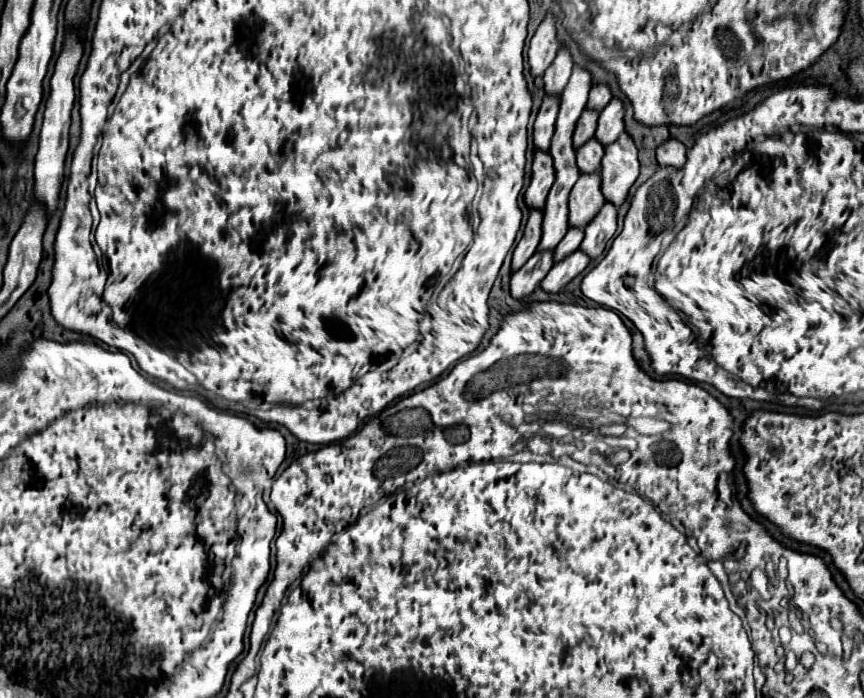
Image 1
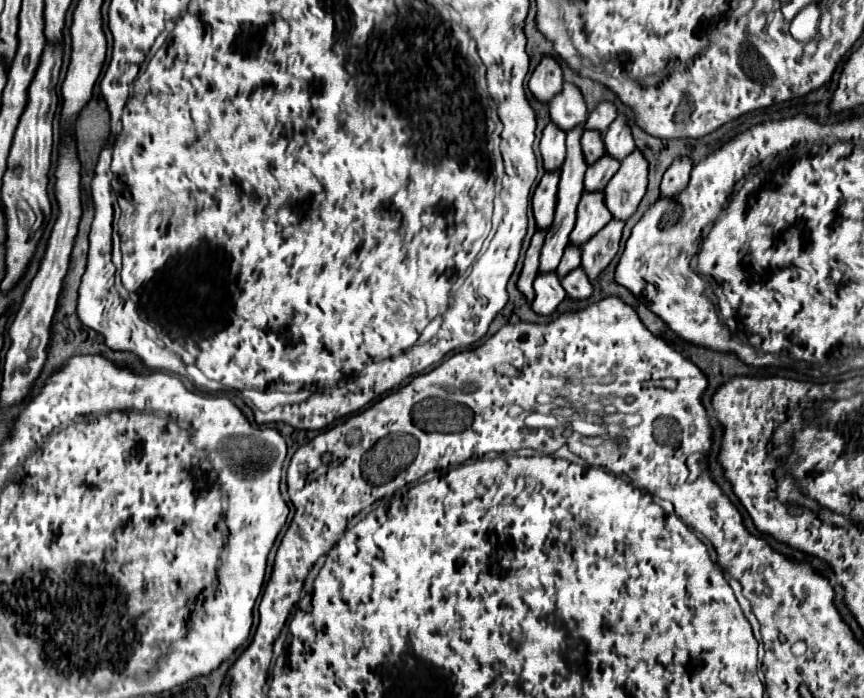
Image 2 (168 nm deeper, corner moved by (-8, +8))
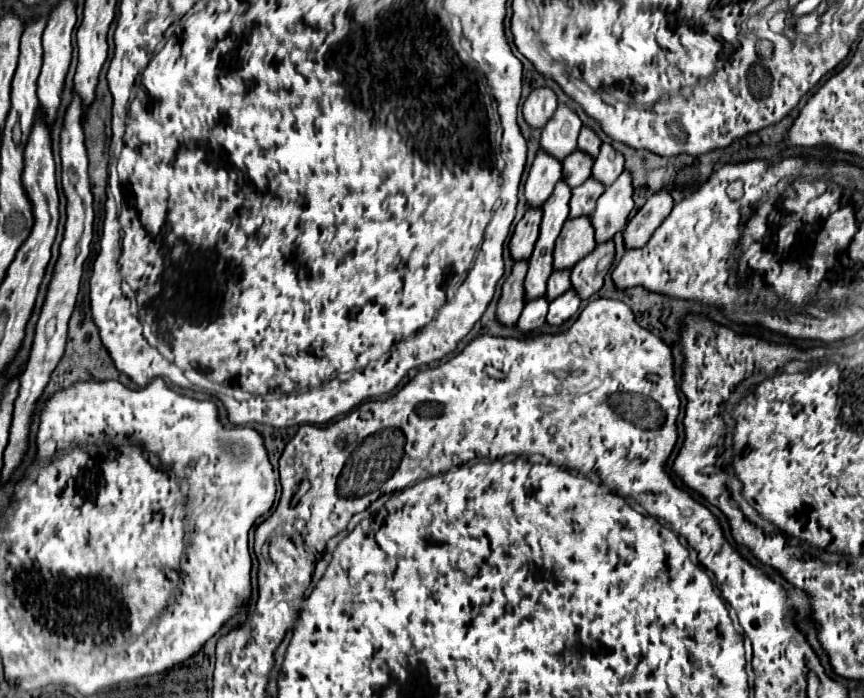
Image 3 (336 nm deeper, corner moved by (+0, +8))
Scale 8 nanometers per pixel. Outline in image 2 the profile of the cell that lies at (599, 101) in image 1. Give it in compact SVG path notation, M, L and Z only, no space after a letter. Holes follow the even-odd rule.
M600 102L590 114L588 114L588 120L586 120L586 128L594 128L594 130L600 130L600 132L606 132L608 124L616 118L616 106L612 102Z

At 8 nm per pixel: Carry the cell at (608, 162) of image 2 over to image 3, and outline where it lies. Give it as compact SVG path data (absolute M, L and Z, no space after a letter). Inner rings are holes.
M588 178L582 186L572 190L570 198L570 216L568 218L578 218L578 216L590 216L594 212L596 200L604 192L604 186L600 186L596 180Z

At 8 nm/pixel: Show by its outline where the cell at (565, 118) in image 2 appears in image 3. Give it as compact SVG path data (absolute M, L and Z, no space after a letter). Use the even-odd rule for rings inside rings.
M558 106L556 114L552 120L546 124L540 140L540 148L554 156L556 160L564 160L576 150L576 140L580 134L582 122L580 118L568 108L568 106Z

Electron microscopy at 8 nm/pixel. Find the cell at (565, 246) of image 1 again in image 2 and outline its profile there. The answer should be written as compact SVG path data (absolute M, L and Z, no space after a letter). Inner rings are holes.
M568 244L568 248L564 250L564 256L562 256L562 260L560 260L558 268L556 268L556 274L562 278L570 270L574 270L580 264L580 256L582 256L580 248L572 248L572 244Z

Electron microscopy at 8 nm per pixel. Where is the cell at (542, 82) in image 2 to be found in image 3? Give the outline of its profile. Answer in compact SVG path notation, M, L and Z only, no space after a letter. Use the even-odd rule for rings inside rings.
M540 88L530 92L528 100L524 102L522 114L530 128L542 130L544 124L548 124L548 120L552 118L552 112L556 112L556 108L558 108L556 94L550 88Z

